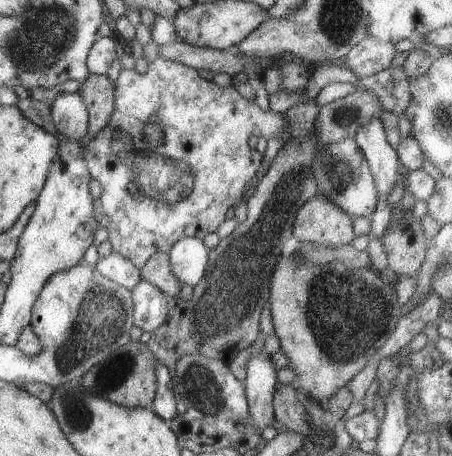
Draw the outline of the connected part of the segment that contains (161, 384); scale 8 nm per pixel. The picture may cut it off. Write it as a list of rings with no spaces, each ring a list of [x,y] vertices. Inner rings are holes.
[[[157,360],[155,365],[157,387],[150,408],[156,416],[169,422],[176,416],[175,395],[172,392],[172,377],[168,368]]]

